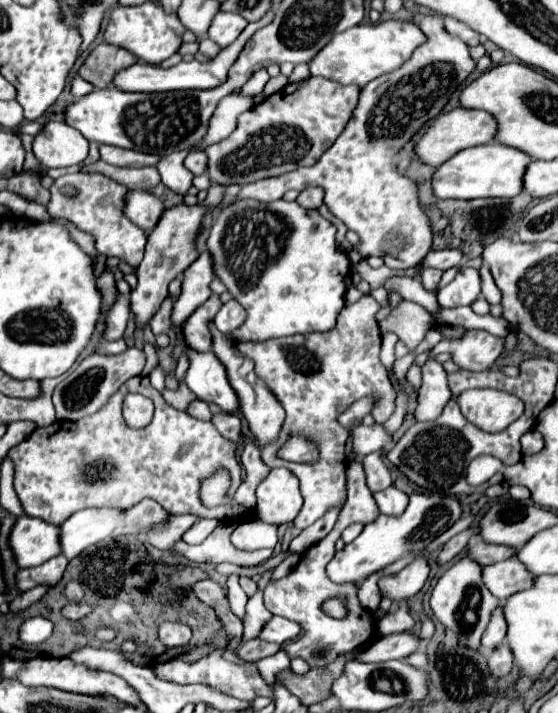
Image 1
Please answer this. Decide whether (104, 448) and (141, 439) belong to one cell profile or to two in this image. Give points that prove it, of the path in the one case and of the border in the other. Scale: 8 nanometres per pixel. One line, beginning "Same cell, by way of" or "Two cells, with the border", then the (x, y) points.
Same cell, by way of (115, 454)

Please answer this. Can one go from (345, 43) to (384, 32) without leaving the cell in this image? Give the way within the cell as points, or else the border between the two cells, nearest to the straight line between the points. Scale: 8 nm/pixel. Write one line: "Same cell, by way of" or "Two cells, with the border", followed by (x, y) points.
Same cell, by way of (364, 44)

